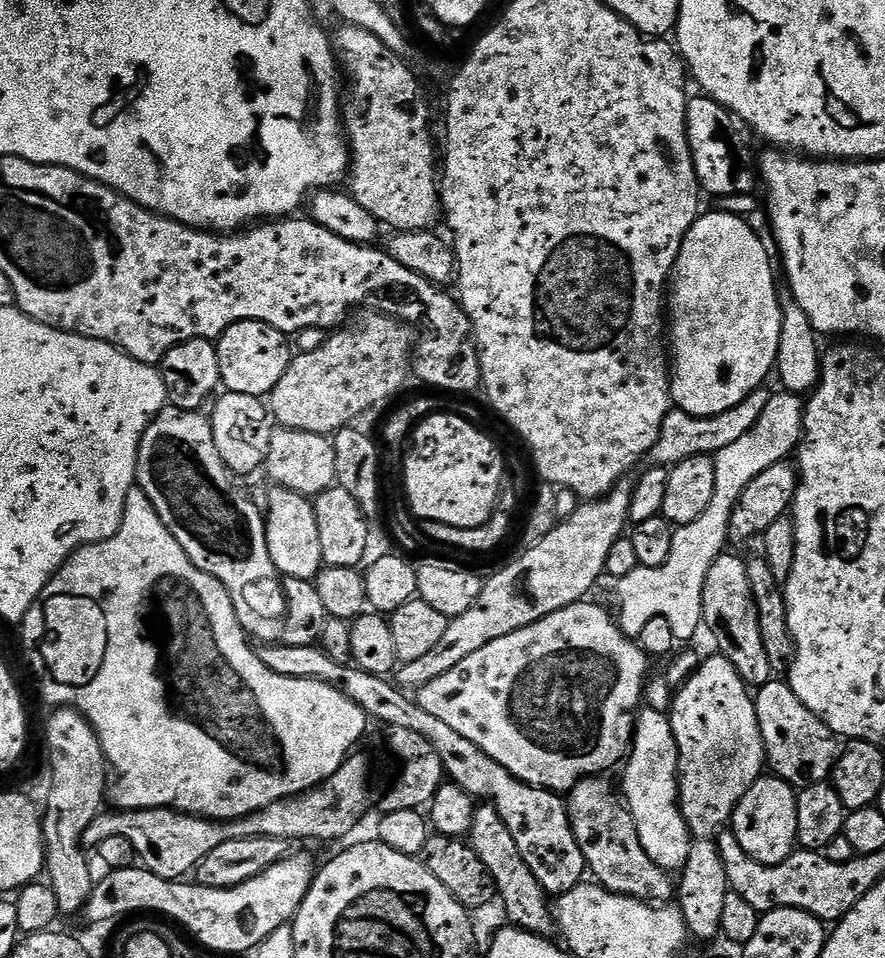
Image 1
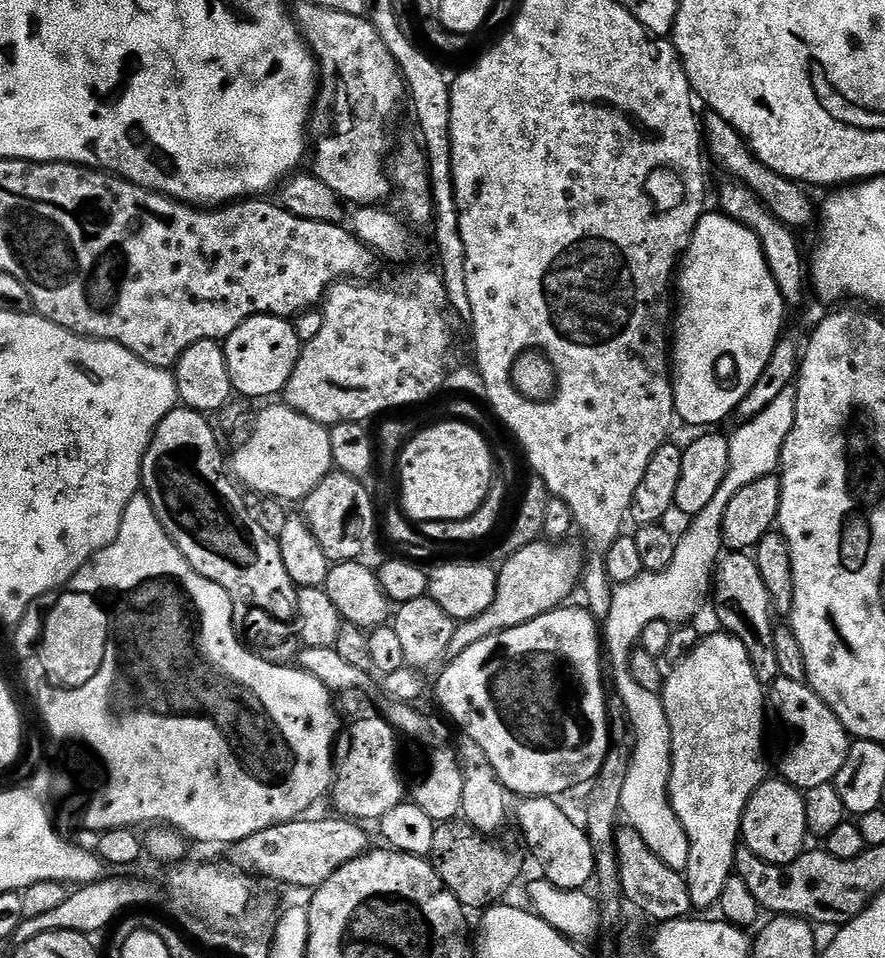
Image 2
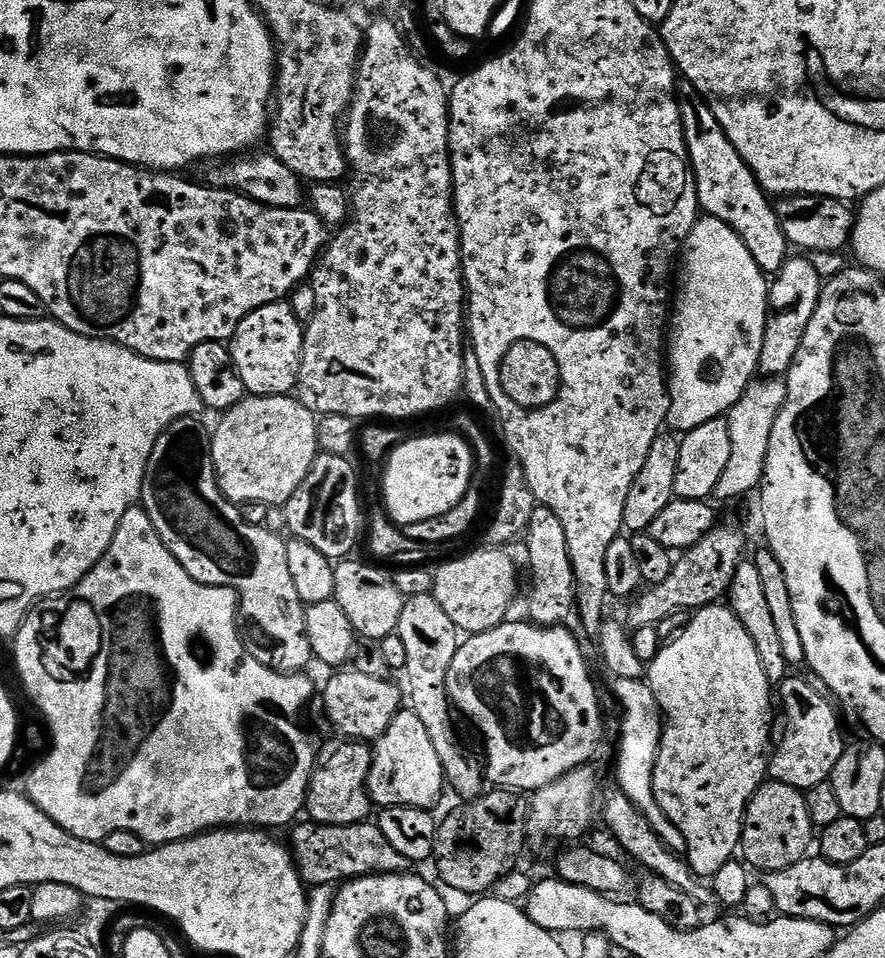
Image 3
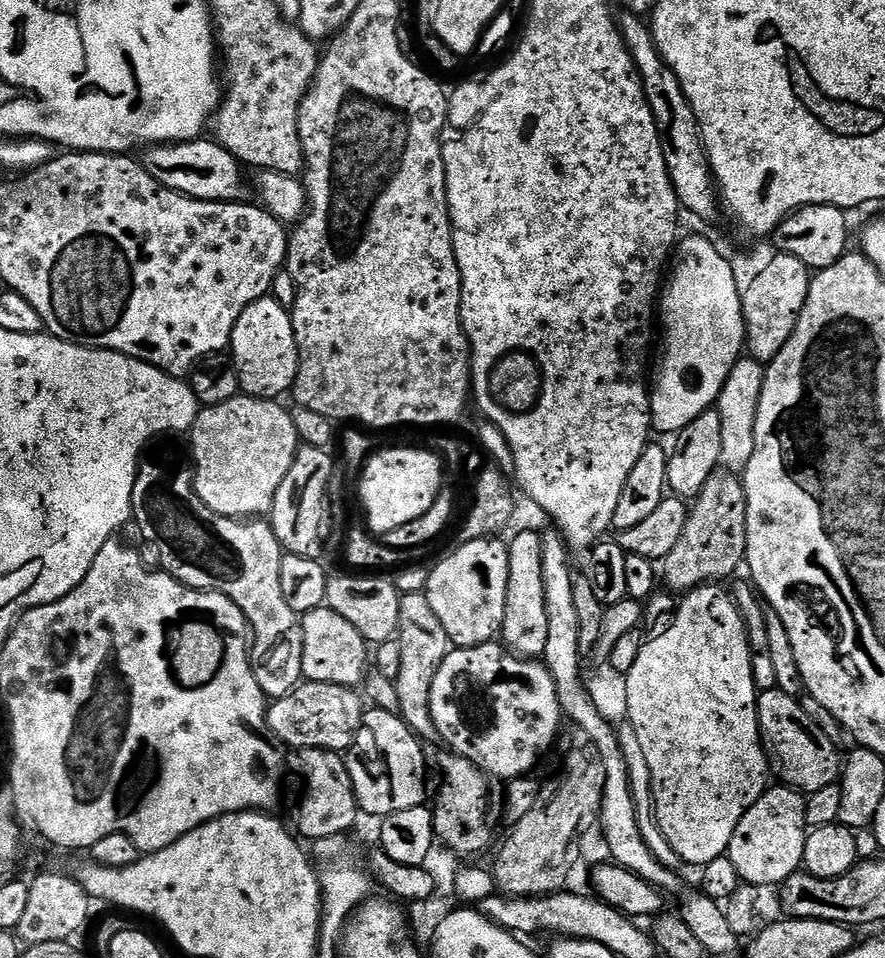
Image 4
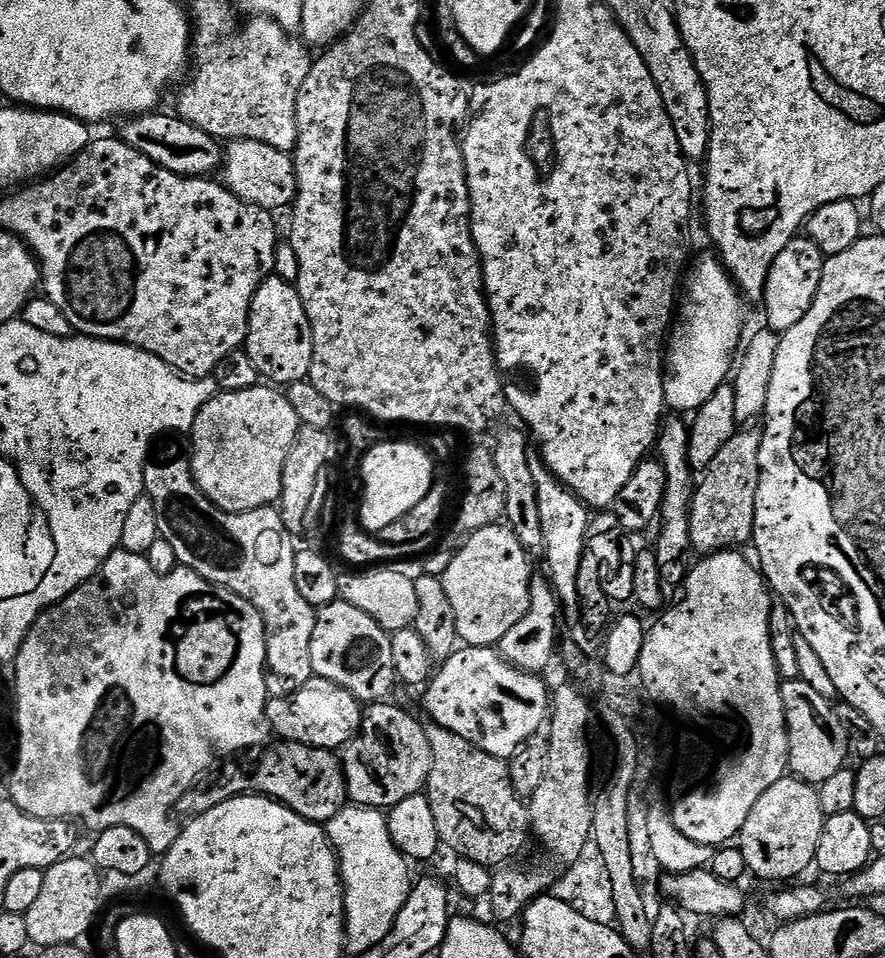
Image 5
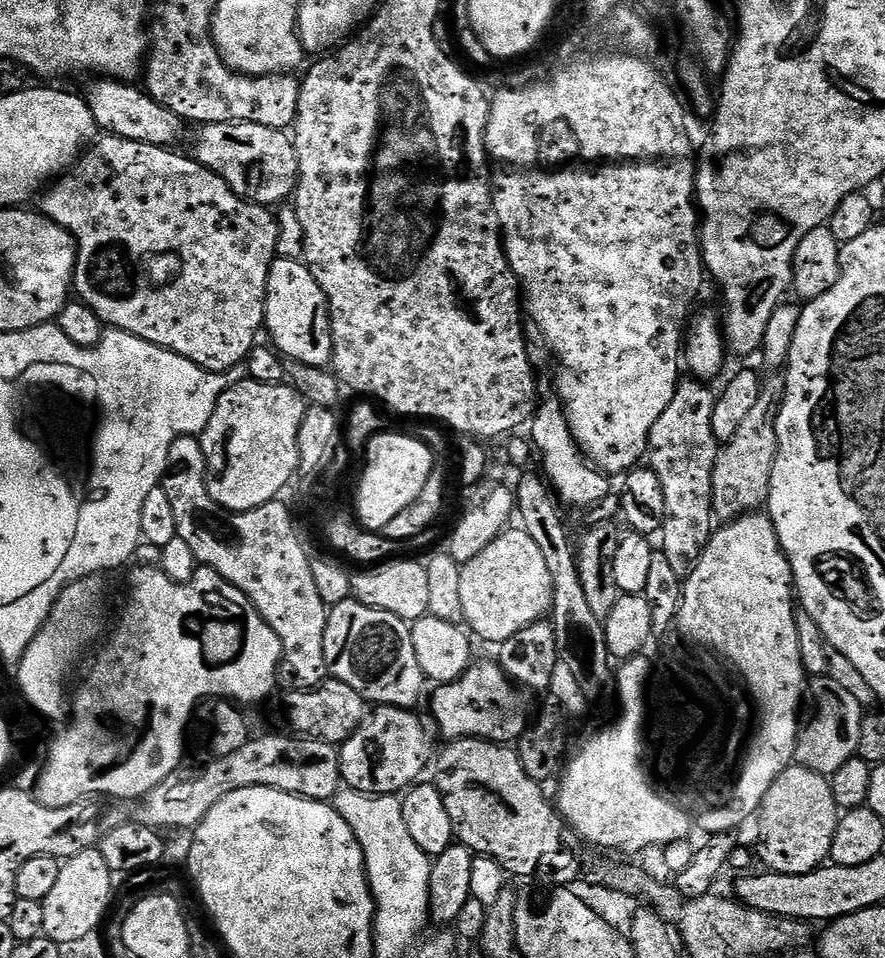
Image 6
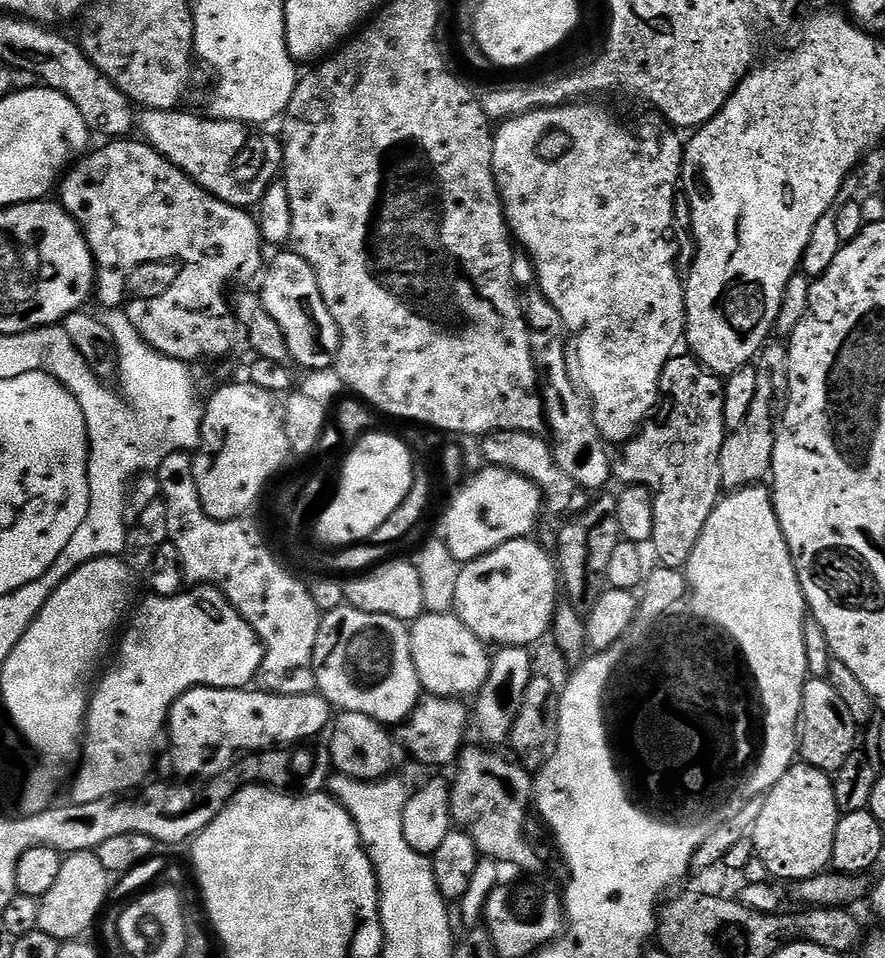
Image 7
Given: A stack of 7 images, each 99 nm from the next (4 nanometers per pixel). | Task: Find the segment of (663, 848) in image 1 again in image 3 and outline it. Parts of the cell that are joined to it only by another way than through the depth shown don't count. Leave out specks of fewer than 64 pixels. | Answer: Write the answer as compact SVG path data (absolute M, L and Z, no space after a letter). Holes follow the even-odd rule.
M617 679L614 690L615 697L620 703L622 711L622 724L625 733L632 738L624 740L620 744L620 756L616 766L617 787L630 801L643 813L651 827L660 839L671 851L682 854L687 851L686 840L682 832L678 830L664 813L658 801L657 793L654 794L654 772L660 754L662 734L664 735L665 721L663 712L658 706L657 700L651 689L645 683L630 679Z

